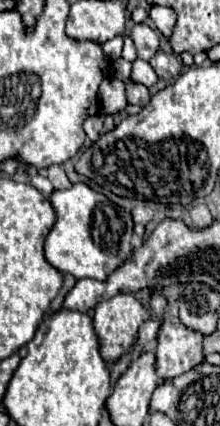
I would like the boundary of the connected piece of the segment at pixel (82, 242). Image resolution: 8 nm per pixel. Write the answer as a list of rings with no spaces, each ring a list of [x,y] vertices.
[[[75,183],[71,189],[53,191],[47,199],[53,205],[57,219],[45,239],[45,257],[55,269],[71,273],[75,279],[91,277],[103,281],[119,263],[123,263],[123,259],[127,259],[127,255],[131,255],[131,215],[113,205],[109,197],[93,191],[85,183]]]

